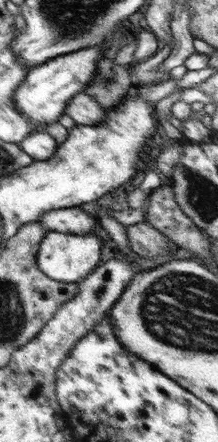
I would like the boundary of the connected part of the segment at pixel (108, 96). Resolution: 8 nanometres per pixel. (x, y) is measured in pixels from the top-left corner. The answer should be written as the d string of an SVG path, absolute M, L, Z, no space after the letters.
M104 57L100 60L100 71L87 93L111 109L122 104L134 85L136 81L132 70Z

